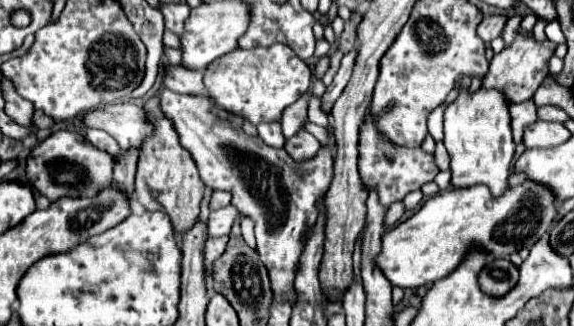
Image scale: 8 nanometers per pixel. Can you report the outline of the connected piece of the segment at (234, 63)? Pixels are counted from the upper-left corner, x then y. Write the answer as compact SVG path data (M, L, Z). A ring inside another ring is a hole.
M273 44L269 48L257 46L253 50L233 50L221 60L213 60L205 70L203 82L211 98L223 110L245 116L255 126L259 122L281 122L283 110L295 104L309 88L309 66L293 54L285 44Z

